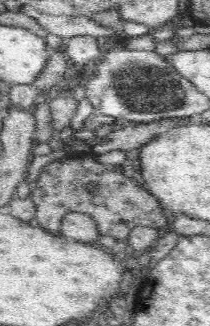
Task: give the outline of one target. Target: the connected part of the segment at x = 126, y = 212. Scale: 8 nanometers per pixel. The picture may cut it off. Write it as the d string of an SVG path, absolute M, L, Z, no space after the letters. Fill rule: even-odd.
M91 151L70 153L61 161L52 161L43 167L31 192L40 228L60 235L60 223L65 214L81 212L95 220L100 234L113 236L117 240L127 240L129 232L137 226L163 232L167 218L157 198L133 178L125 177L121 162L101 164L96 156ZM91 187L95 187L93 194L88 192Z

